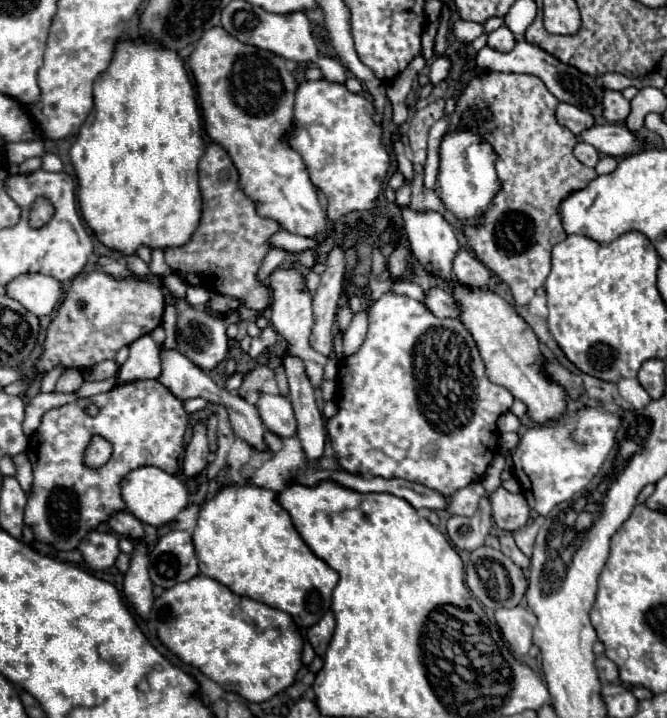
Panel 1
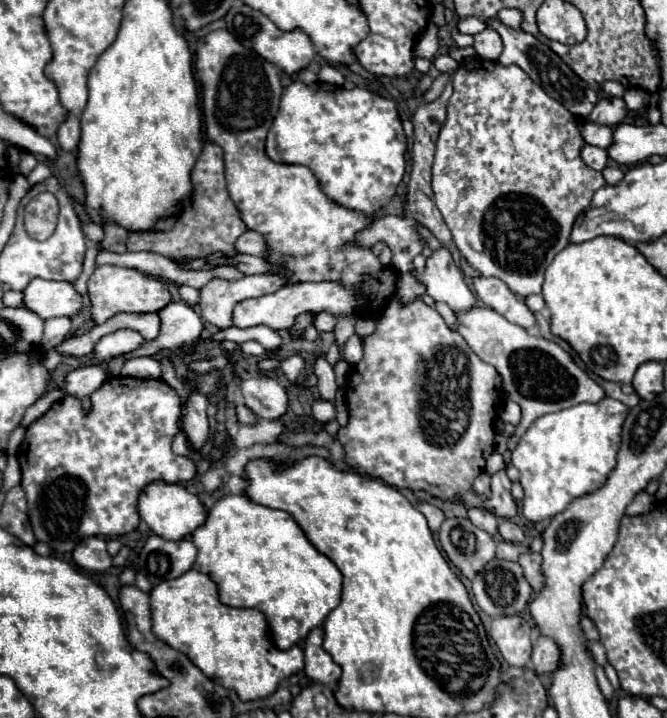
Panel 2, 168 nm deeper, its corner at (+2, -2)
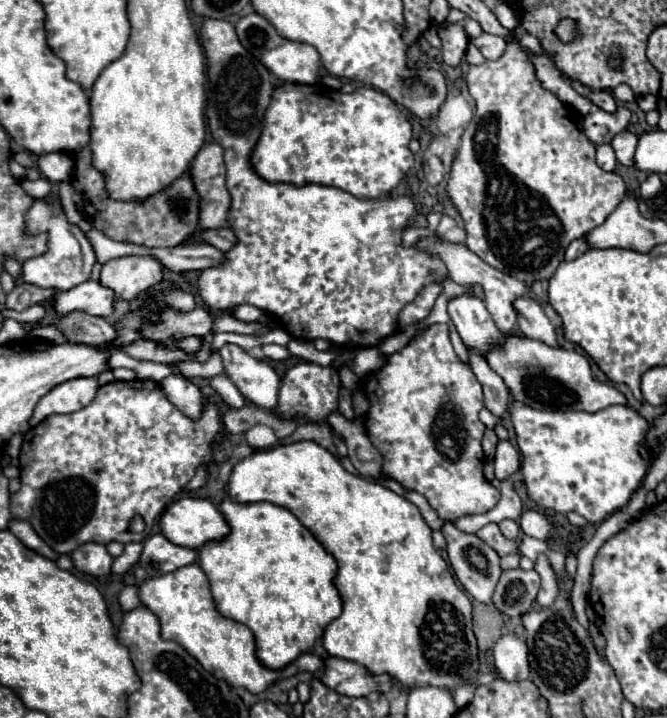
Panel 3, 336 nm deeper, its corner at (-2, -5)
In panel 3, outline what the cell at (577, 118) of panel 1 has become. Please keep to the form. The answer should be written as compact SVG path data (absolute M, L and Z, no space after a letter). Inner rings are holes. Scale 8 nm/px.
M622 131L622 133L618 133L618 135L610 141L610 145L612 145L614 153L616 153L616 159L618 159L622 165L630 167L630 165L632 165L632 153L634 153L634 149L636 149L636 135L630 133L630 131Z

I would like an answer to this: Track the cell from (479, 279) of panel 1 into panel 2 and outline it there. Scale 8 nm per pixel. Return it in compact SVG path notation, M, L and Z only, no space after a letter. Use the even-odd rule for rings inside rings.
M474 278L474 292L478 300L488 304L492 310L502 314L512 324L518 324L526 330L536 326L534 312L524 304L522 298L518 298L514 292L508 290L508 286L498 278Z

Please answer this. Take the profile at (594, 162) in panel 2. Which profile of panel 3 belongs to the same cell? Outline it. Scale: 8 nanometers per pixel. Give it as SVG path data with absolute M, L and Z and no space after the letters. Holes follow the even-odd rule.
M598 145L598 147L596 147L596 163L598 163L604 171L614 171L614 167L616 167L614 149L612 149L610 145Z

